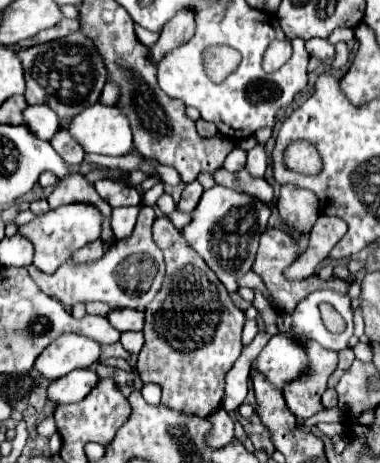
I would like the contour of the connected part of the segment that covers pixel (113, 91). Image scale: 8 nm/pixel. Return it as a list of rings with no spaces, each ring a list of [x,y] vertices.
[[[107,82],[103,88],[103,94],[101,94],[101,102],[115,106],[119,102],[119,98],[121,98],[121,88],[115,82]]]

